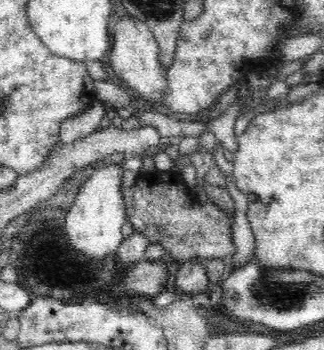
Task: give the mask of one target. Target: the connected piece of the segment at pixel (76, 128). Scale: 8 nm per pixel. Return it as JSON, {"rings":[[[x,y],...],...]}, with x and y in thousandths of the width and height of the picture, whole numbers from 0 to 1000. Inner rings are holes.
{"rings":[[[290,280],[281,306],[250,317],[244,329],[194,346],[185,380],[194,403],[262,397],[275,380],[287,380],[306,366],[306,351],[324,334],[324,303],[312,286]]]}

